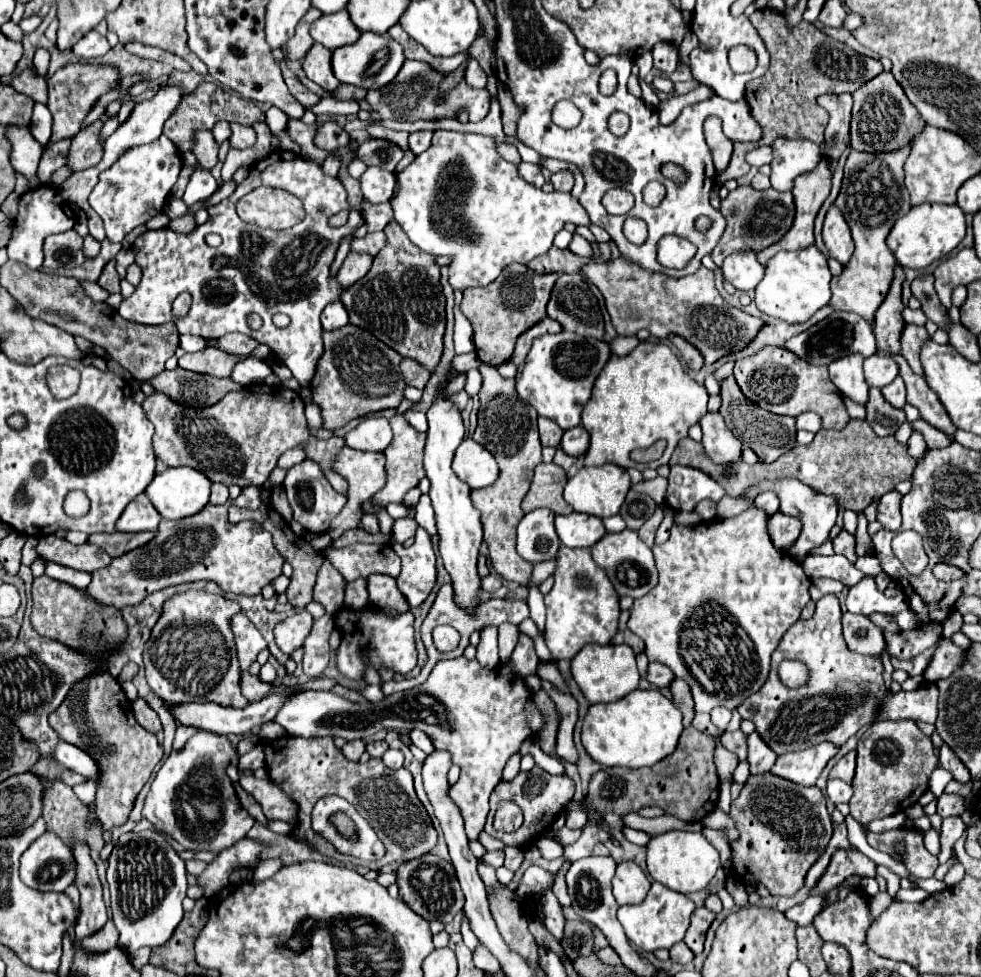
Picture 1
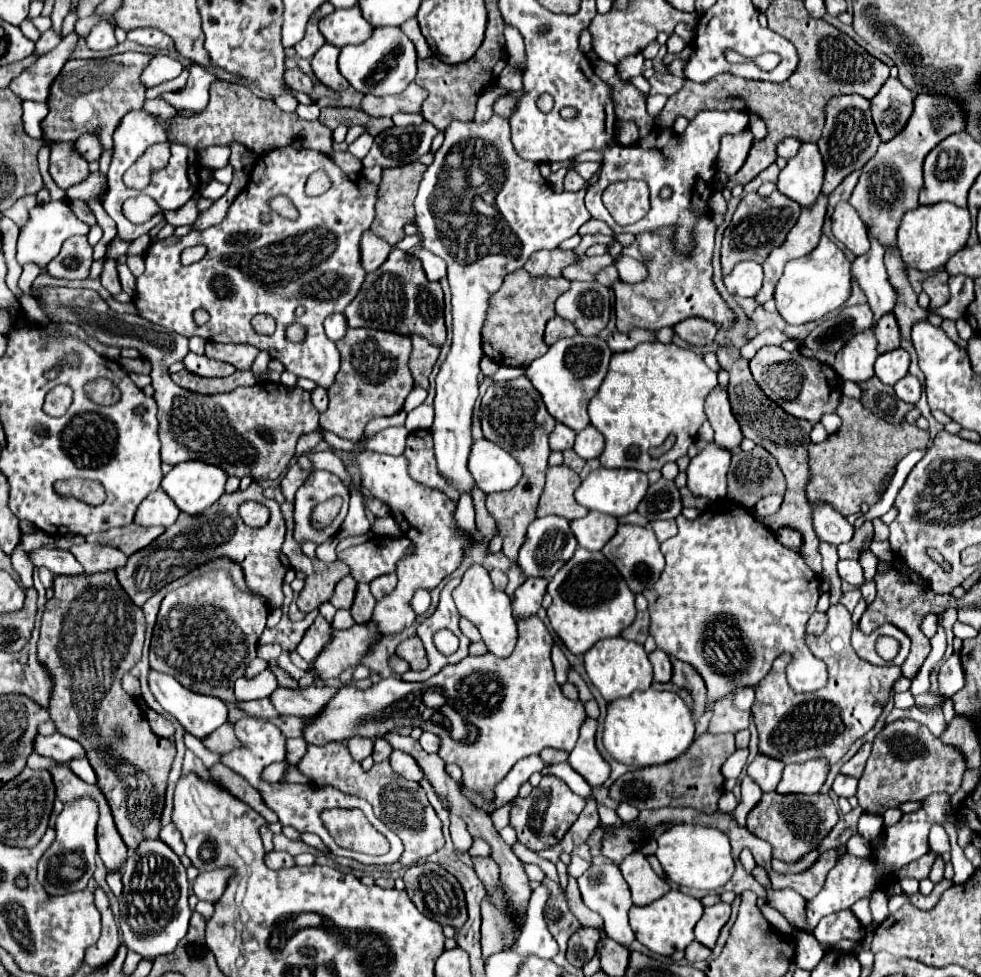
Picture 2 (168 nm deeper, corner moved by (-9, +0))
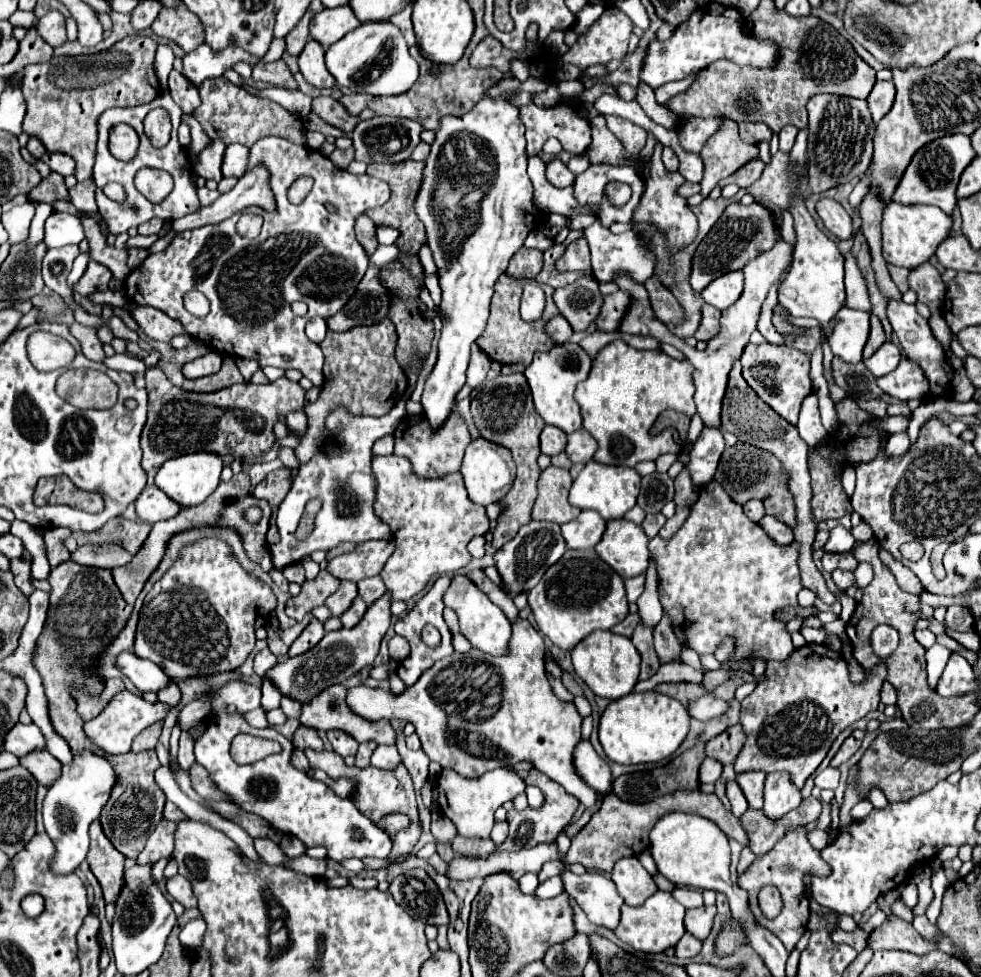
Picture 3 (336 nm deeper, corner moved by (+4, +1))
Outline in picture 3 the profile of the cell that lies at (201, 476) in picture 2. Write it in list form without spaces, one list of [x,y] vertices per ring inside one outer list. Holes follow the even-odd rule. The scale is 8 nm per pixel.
[[[190,453],[190,455],[182,455],[182,457],[174,457],[170,461],[166,461],[156,475],[156,485],[174,501],[178,501],[180,505],[188,507],[188,505],[198,505],[202,503],[216,487],[220,481],[220,473],[222,473],[222,459],[218,453]]]

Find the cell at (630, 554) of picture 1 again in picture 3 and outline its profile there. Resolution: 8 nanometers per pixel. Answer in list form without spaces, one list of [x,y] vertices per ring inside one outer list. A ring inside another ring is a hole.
[[[614,519],[608,521],[604,537],[596,545],[596,553],[622,579],[630,579],[644,573],[648,567],[648,537],[636,523],[626,519]]]

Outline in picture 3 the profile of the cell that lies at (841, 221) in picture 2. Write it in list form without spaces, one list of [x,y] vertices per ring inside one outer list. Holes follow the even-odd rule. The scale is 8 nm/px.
[[[820,199],[816,203],[816,213],[822,219],[824,227],[832,235],[836,235],[840,239],[848,239],[852,235],[852,219],[850,219],[846,209],[838,201],[834,201],[834,199]]]

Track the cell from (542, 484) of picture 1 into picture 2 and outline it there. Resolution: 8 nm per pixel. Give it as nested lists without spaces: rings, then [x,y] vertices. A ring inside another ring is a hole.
[[[565,464],[549,468],[547,484],[545,484],[545,490],[543,490],[539,506],[537,506],[537,516],[557,514],[567,520],[583,518],[589,510],[583,508],[581,504],[577,504],[573,498],[573,492],[579,484],[581,484],[581,478]]]

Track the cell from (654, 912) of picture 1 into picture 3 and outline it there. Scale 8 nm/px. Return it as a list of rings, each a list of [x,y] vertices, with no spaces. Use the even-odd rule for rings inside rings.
[[[658,891],[640,907],[624,905],[620,925],[614,929],[614,933],[616,933],[616,937],[620,941],[628,943],[630,947],[634,947],[638,951],[662,953],[668,947],[674,947],[680,941],[680,937],[686,933],[686,929],[684,929],[684,913],[686,913],[686,909],[670,893]]]

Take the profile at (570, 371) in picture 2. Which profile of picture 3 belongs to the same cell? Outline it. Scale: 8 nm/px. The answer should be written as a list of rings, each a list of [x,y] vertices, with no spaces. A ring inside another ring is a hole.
[[[576,343],[556,345],[554,349],[550,349],[550,353],[536,353],[534,355],[534,361],[526,367],[524,375],[526,375],[528,385],[532,389],[534,407],[546,425],[554,425],[554,427],[562,429],[564,433],[572,433],[582,427],[580,407],[574,401],[574,389],[580,381],[584,381],[588,377],[590,365],[592,365],[592,359]]]

